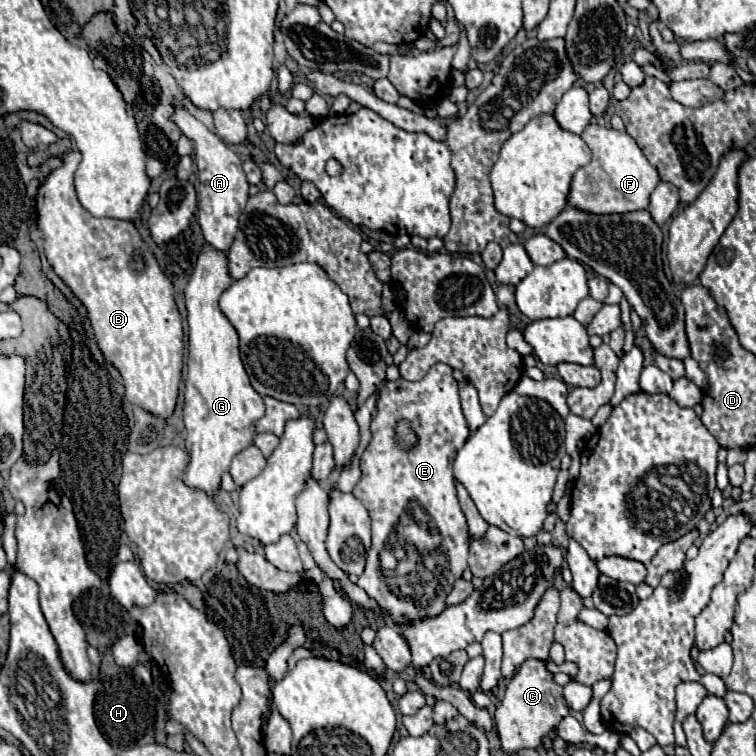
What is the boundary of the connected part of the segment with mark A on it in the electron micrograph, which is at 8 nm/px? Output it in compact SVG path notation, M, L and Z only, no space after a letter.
M175 108L173 122L183 130L187 138L195 142L195 164L199 170L199 224L203 230L203 238L217 250L227 252L233 236L237 232L237 220L243 212L249 198L249 182L243 170L243 162L235 152L231 152L215 132L205 128L199 120L195 120L185 108Z

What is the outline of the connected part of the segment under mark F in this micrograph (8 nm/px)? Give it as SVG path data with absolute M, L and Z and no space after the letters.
M589 124L583 130L581 138L589 146L593 156L587 166L575 172L567 202L577 210L603 216L645 210L649 206L651 192L661 182L661 178L657 168L649 164L637 142L627 132L619 132L599 124Z

